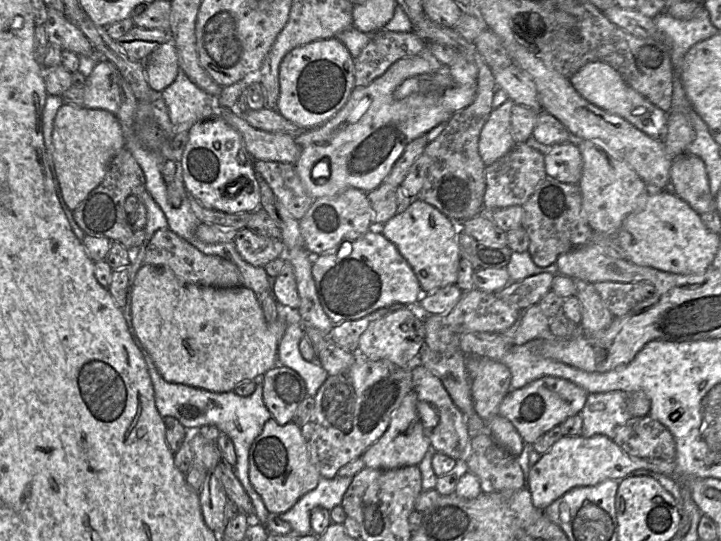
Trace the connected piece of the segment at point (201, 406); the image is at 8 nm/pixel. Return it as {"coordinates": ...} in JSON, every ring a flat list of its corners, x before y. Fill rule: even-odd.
{"coordinates":[[131,320,127,326,134,343,142,353,146,362,153,384,155,406,159,414,163,418,168,416,174,417,189,432,198,432,198,429,202,426,213,425,216,426,220,432,228,435,233,443,237,458,237,462,234,466,234,473,253,504,253,521,265,525,268,519,269,511,265,507,261,496,251,485,248,474,250,447,256,437,261,433,266,421,272,417,263,402,262,383,257,382,256,389,250,396,242,397,235,394,234,391,216,393,184,384,167,382,159,374,151,356,138,339]]}

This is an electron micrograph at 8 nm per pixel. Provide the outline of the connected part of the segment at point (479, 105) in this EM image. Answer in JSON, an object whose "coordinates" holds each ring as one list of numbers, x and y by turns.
{"coordinates":[[426,15,417,23,421,37,427,42,446,44,466,57,472,57,477,67,476,95,468,107,452,114,441,134,430,141,422,154,430,159,426,179,416,198,434,206,455,223,462,223,484,212,486,166,478,151,480,133,493,108,497,88,491,69,481,58,473,43,463,39,453,28,442,26]]}

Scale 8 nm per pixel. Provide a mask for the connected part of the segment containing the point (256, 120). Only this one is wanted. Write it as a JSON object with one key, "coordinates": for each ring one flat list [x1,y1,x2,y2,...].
{"coordinates":[[275,109,247,110,240,114,248,124,259,130,286,133,294,138,306,131,306,129,286,120]]}

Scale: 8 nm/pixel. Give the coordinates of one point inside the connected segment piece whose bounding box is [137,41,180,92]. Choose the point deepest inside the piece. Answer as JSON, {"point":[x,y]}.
{"point":[161,67]}

